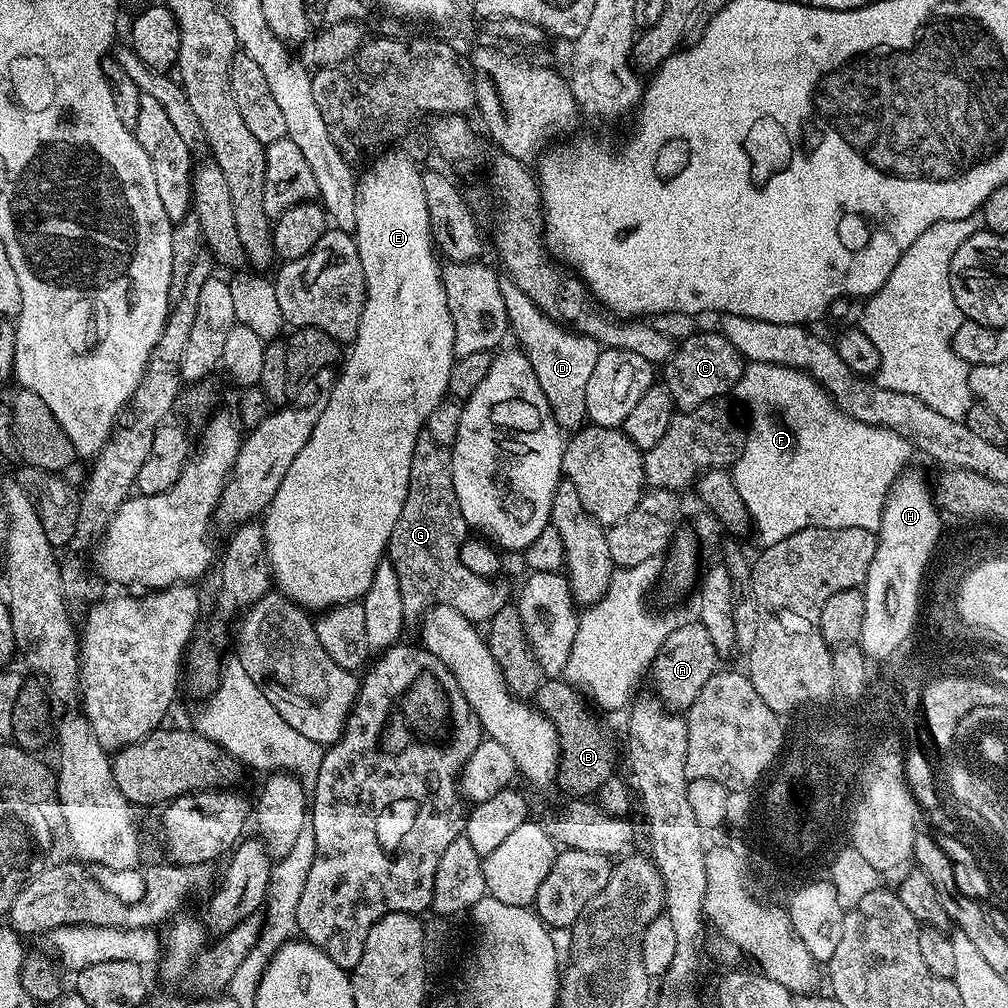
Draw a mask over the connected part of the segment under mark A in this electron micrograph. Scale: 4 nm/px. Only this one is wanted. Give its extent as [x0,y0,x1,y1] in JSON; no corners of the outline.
[650,622,718,710]

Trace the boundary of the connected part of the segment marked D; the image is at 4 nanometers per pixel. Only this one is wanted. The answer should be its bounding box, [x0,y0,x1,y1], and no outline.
[500,279,602,434]

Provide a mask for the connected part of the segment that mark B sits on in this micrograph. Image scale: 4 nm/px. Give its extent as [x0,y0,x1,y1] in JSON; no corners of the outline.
[534,678,617,798]

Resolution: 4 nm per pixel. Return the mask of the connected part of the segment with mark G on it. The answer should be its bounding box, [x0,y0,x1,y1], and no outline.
[387,434,506,622]

